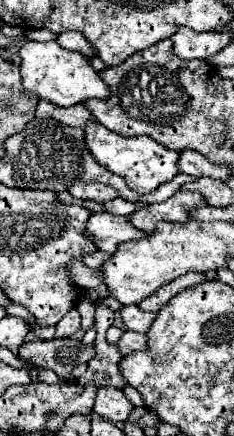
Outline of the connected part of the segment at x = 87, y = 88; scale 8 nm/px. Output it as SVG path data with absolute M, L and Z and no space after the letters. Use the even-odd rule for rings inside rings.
M27 41L19 47L21 55L21 81L23 89L27 93L35 93L39 99L47 99L53 105L59 107L71 107L77 103L83 103L85 99L107 99L109 87L99 79L95 69L89 65L89 61L77 53L59 47L55 41Z

